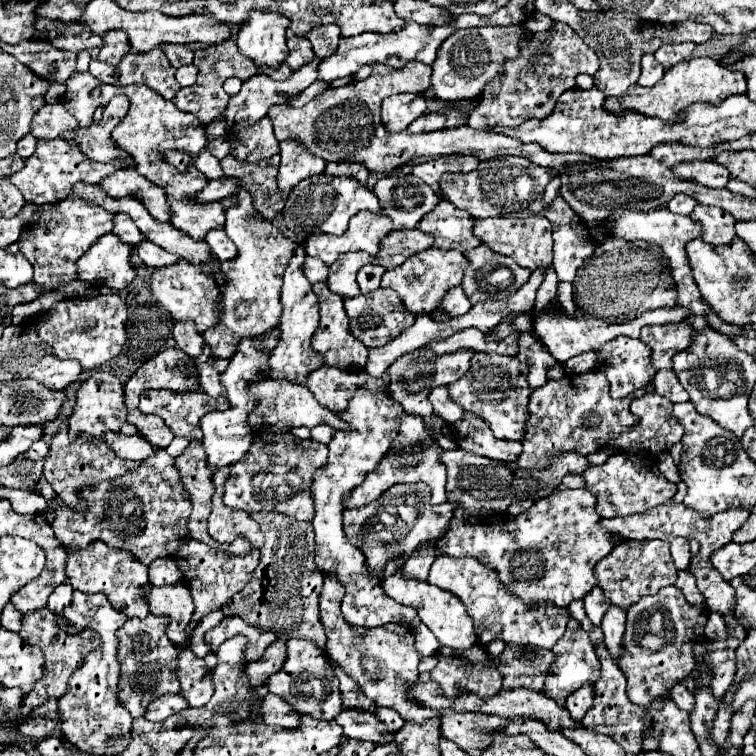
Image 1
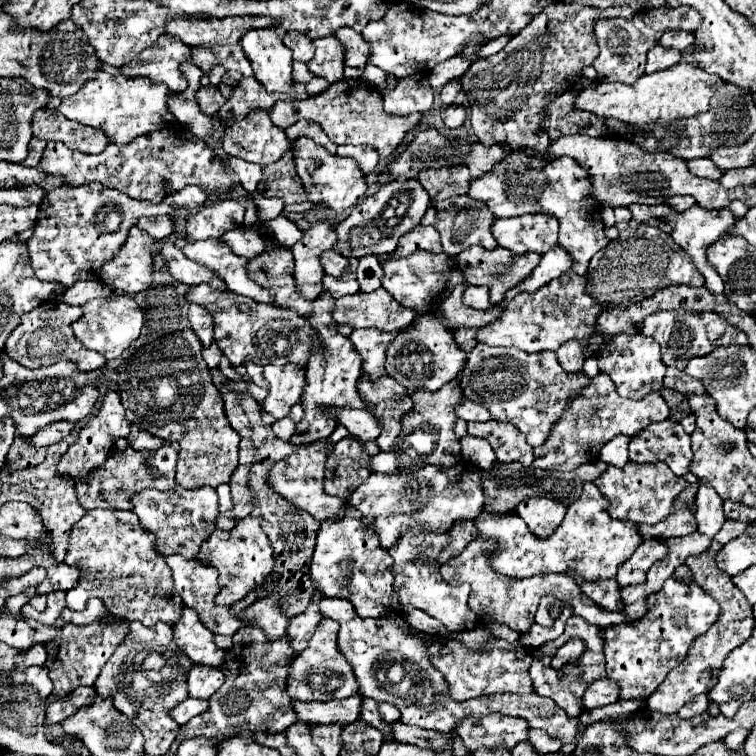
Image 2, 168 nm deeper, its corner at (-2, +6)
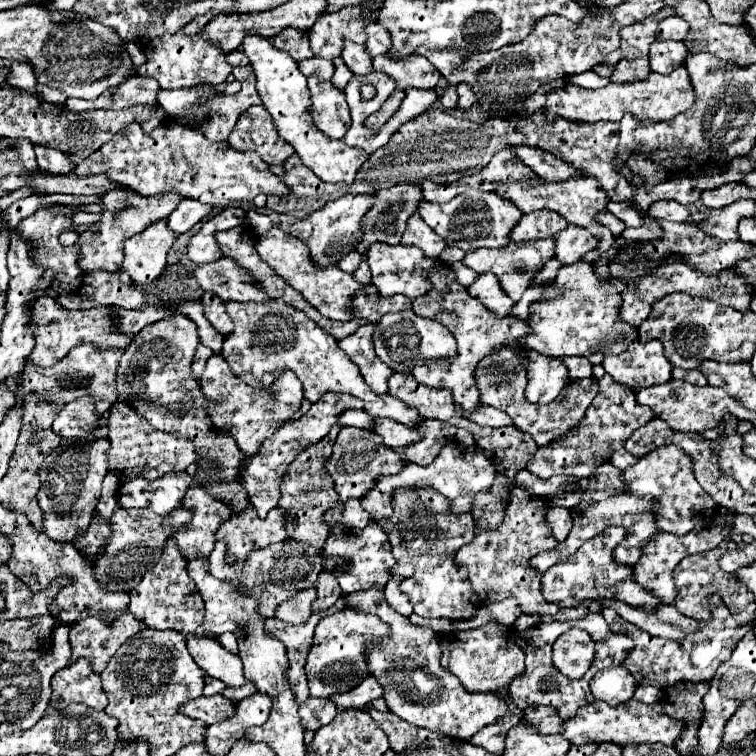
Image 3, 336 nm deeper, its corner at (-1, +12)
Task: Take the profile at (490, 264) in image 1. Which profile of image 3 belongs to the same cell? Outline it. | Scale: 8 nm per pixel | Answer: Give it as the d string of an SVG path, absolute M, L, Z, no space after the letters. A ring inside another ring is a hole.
M550 236L550 238L542 238L542 240L532 240L532 242L510 242L506 248L502 250L486 250L486 248L480 248L480 250L472 250L472 252L466 252L462 264L472 268L474 272L494 272L500 280L500 286L504 288L504 292L514 300L518 302L522 292L532 284L536 272L540 272L544 268L544 264L554 258L554 250L556 250L556 238Z

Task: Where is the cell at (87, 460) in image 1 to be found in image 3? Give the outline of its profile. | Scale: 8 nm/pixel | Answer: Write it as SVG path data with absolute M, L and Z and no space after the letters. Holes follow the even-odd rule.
M172 472L152 482L136 478L118 490L116 500L120 508L150 508L158 516L166 516L182 504L190 484L192 476L188 472Z

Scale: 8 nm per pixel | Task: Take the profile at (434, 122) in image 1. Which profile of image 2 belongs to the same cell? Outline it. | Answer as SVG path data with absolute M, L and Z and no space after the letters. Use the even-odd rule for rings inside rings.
M453 104L453 106L447 106L447 108L441 112L441 118L447 122L447 126L455 128L455 126L461 126L461 124L465 122L467 114L465 114L465 110L463 110L461 106Z

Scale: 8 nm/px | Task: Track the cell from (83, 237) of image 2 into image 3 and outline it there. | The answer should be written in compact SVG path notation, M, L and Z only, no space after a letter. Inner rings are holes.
M116 190L108 192L102 196L106 210L100 214L100 222L92 226L92 230L80 234L78 246L82 248L82 258L80 258L80 268L82 272L94 272L94 270L108 270L116 272L120 270L124 252L122 252L122 242L126 238L132 238L134 234L140 234L144 228L154 224L156 220L162 220L172 214L176 204L182 200L182 196L140 196L136 192L126 192L126 190Z

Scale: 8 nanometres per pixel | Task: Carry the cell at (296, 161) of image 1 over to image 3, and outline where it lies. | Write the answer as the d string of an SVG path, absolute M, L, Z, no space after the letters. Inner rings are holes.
M308 76L308 88L316 128L334 140L344 138L351 125L350 109L344 100L344 92L334 88L330 80L320 80L316 76Z

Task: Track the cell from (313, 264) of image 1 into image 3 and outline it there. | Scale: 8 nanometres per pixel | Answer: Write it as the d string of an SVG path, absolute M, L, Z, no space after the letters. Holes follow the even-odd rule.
M352 250L348 256L344 256L344 258L342 258L340 262L336 262L336 264L340 264L340 268L344 268L344 272L354 272L354 270L358 270L362 258L364 258L364 254Z

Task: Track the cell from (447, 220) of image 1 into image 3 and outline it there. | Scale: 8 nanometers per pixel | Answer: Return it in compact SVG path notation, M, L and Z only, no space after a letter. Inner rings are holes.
M474 192L460 194L452 198L446 204L432 204L432 202L420 202L418 206L420 216L424 222L434 228L448 246L458 246L466 252L478 250L478 248L504 248L510 244L510 232L522 218L522 212L506 198L498 196L496 192Z

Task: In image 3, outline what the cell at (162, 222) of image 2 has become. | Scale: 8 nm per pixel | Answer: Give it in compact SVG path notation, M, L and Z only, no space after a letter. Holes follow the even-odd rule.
M182 200L178 208L168 216L168 228L178 234L188 232L196 222L204 220L214 210L212 204L202 204L198 200Z

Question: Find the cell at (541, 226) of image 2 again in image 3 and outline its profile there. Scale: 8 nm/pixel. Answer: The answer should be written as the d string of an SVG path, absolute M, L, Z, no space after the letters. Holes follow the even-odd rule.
M530 212L524 214L520 224L516 224L516 228L512 230L512 240L514 242L530 242L536 238L544 238L544 236L554 236L560 230L564 230L568 226L568 222L558 214L558 212Z

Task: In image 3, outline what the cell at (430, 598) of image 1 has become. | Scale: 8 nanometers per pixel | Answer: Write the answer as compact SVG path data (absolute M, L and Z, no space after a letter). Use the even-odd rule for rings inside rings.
M396 488L392 494L392 508L394 512L390 516L374 518L374 522L388 534L396 562L412 562L416 566L414 576L400 586L400 590L408 594L414 612L426 618L472 618L478 610L478 600L472 592L468 570L454 562L454 552L470 544L480 532L472 514L454 514L450 510L450 500L432 488Z

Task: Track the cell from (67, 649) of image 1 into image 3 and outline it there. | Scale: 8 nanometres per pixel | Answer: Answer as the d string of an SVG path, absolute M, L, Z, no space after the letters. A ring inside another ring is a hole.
M132 614L124 616L116 628L108 628L106 624L100 624L96 616L90 616L88 620L82 620L78 624L72 624L70 630L70 646L72 646L72 662L78 658L92 660L92 666L96 672L102 672L108 664L108 660L116 654L116 650L134 634L144 630L146 624L136 620Z

